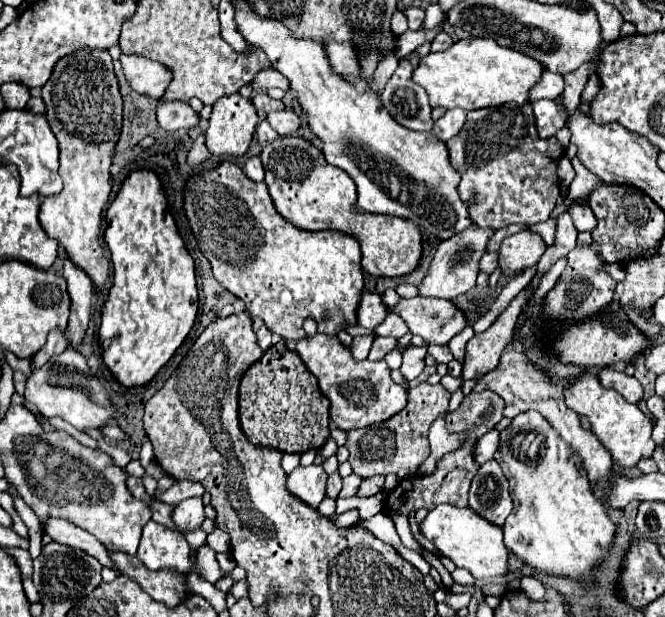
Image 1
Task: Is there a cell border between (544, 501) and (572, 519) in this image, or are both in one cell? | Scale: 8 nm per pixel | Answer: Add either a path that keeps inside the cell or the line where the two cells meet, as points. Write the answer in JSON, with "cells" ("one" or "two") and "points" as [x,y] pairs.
{"cells":"one","points":[[558,513]]}

